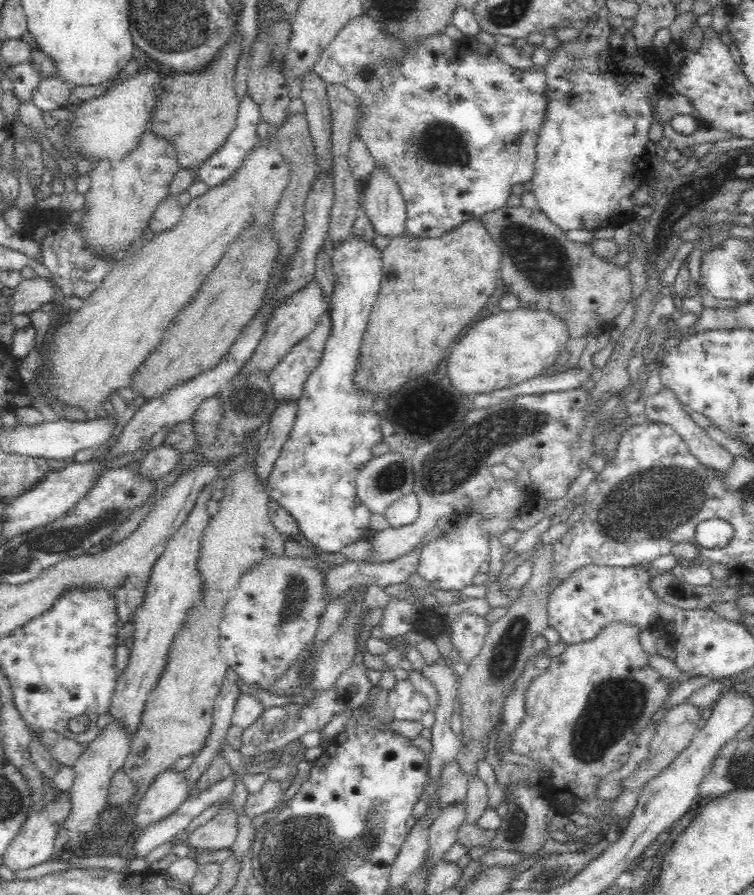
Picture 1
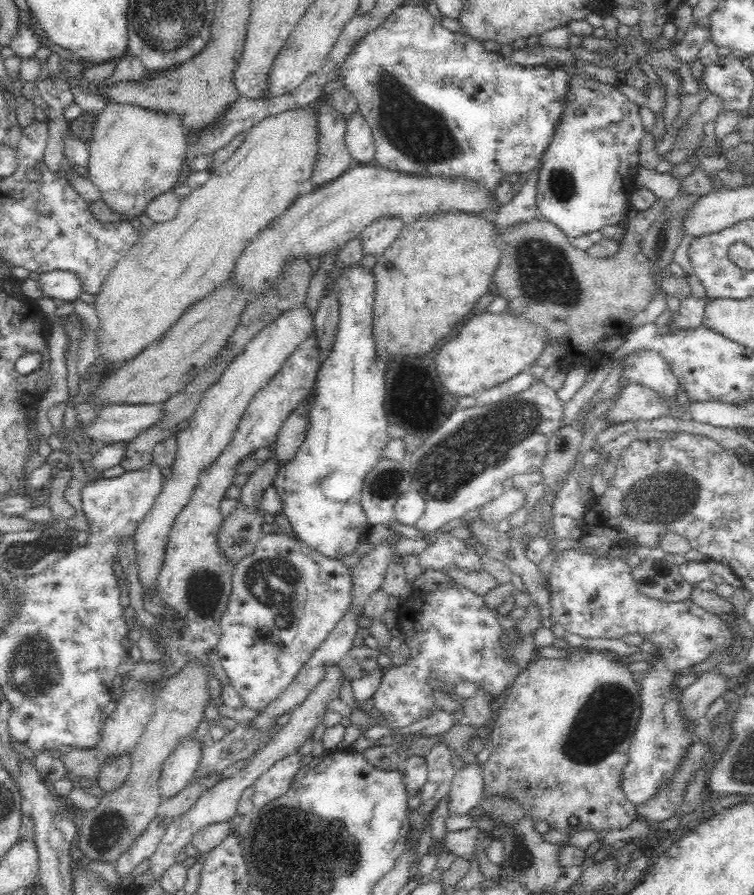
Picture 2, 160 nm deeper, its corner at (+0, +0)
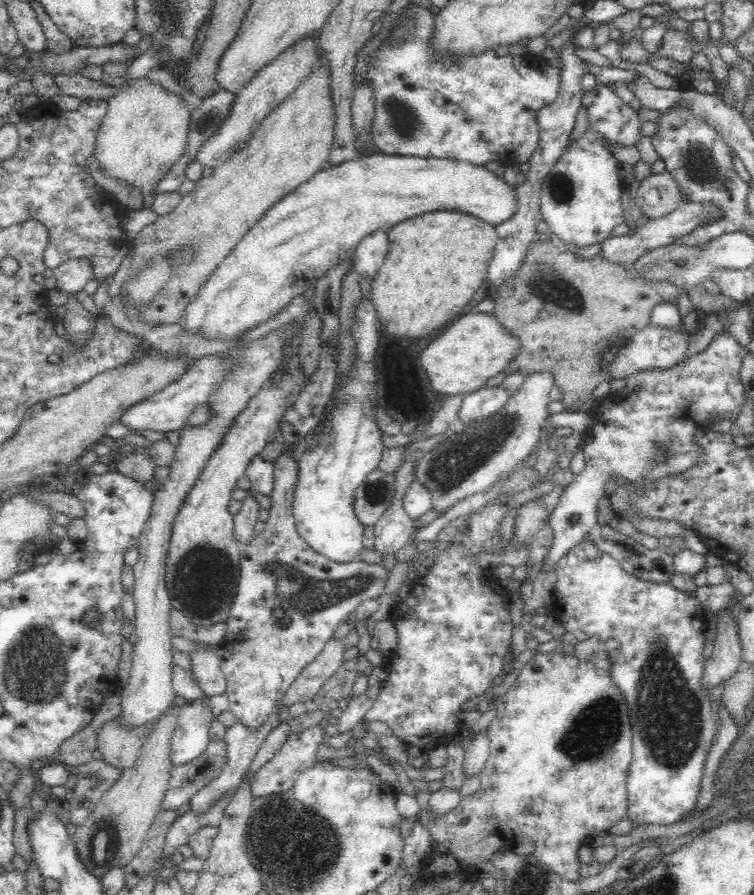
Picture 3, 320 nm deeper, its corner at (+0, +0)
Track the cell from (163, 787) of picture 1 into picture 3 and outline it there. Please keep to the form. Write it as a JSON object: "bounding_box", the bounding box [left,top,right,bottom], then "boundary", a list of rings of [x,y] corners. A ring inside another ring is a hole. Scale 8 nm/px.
{"bounding_box":[171,694,214,764],"boundary":[[[203,694],[197,699],[186,701],[176,720],[171,738],[172,764],[186,764],[200,756],[209,743],[208,731],[214,721],[209,705],[210,697]]]}

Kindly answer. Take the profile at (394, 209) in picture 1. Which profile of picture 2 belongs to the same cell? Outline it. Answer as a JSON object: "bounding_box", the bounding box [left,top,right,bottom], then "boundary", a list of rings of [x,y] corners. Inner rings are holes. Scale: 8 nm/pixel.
{"bounding_box":[359,217,405,257],"boundary":[[[382,217],[366,227],[359,236],[362,256],[381,257],[398,237],[405,221],[398,217]]]}

